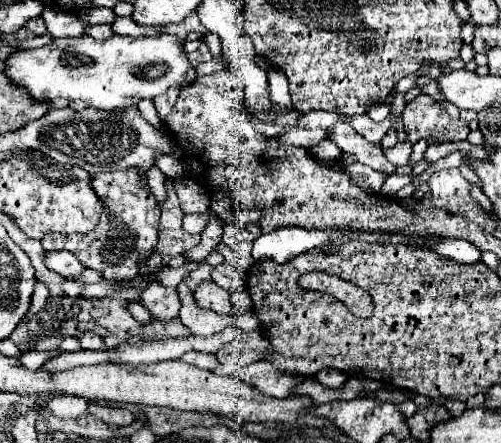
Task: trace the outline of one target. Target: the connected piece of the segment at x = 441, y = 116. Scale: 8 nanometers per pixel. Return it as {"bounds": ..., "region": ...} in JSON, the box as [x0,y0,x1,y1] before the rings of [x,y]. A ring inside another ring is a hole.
{"bounds":[402,95,470,143],"region":[[[418,95],[412,99],[406,105],[402,119],[408,131],[408,141],[412,143],[427,137],[427,131],[430,131],[430,139],[438,139],[440,143],[464,141],[470,133],[466,122],[450,117],[430,95]]]}

